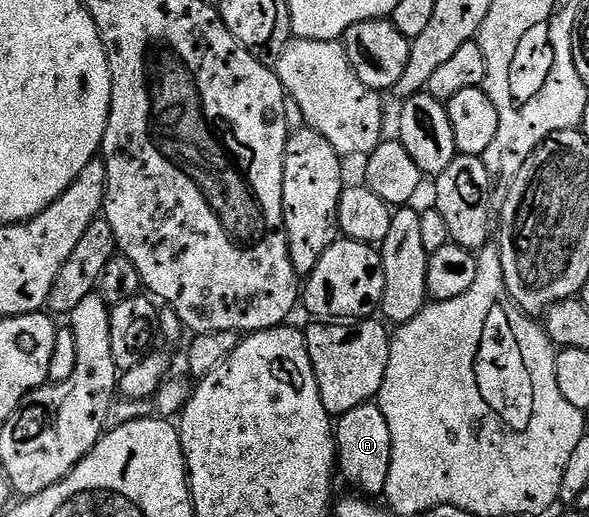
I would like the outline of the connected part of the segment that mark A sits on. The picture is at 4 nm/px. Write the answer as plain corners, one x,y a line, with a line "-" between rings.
377,401
365,402
352,408
352,412
337,415
334,445
341,477
343,474
358,489
355,491
366,496
381,495
385,491
392,460
392,432
388,432
388,420
384,420
384,412
380,412

